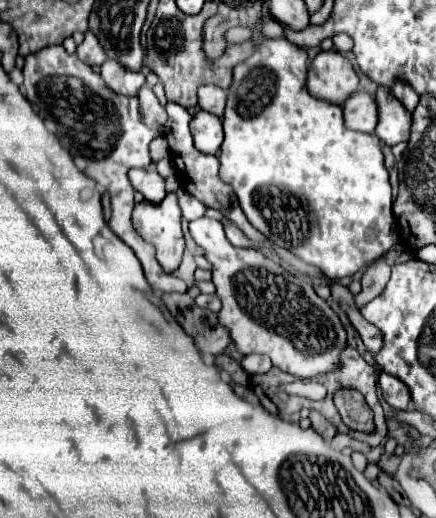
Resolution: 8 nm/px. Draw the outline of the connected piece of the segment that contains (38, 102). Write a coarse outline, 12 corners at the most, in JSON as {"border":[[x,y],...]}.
{"border":[[64,46],[24,64],[24,96],[112,196],[112,232],[154,292],[186,292],[132,228],[130,168],[160,132]]}

